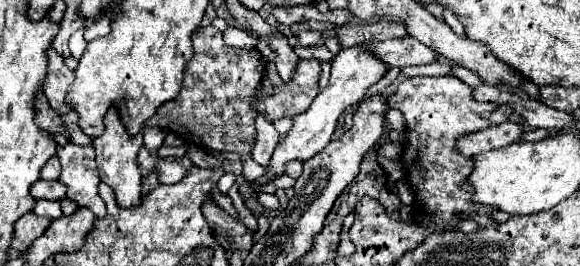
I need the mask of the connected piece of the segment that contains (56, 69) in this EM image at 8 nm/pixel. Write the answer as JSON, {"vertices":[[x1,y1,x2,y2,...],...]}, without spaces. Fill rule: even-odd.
{"vertices":[[51,47,49,49,49,71,45,77,43,93,49,101,49,105,59,113,73,111,73,107,69,107,65,103,65,95,67,95,67,89,71,87,73,79,75,79,75,73,65,65,63,57]]}

